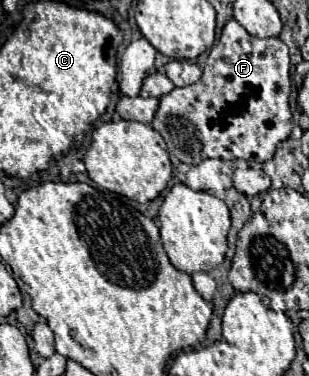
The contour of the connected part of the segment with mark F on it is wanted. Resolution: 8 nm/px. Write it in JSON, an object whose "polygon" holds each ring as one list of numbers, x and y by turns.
{"polygon":[[231,19,223,27,219,43,209,51,207,63,203,67,203,77,193,85,175,87,171,93,159,99,161,105,155,113,153,129,161,133,169,153,187,165,199,165,203,157,245,159,257,163,269,161,277,149,277,143,285,141,293,129,289,111,290,67,290,54,281,39,251,37,235,19]]}

